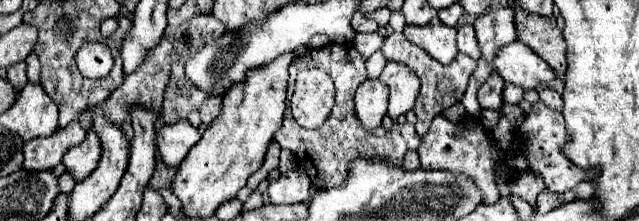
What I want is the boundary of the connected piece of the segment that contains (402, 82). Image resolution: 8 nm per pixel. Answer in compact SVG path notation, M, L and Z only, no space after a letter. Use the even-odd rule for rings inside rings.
M386 63L380 81L390 87L388 117L396 121L400 115L406 115L414 107L420 81L406 65L396 65L396 63Z

